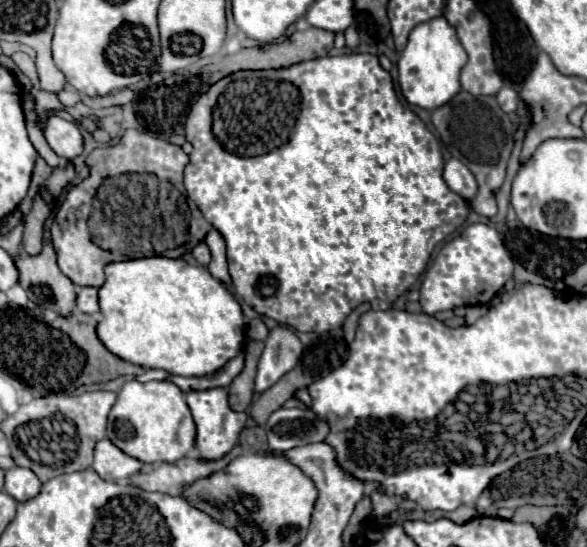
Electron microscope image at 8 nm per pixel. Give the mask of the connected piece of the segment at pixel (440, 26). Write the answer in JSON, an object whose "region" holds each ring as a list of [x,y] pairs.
{"region":[[[438,16],[436,20],[418,24],[410,36],[408,44],[398,60],[398,84],[404,98],[420,108],[432,110],[446,104],[460,90],[460,70],[466,64],[466,52],[456,36],[456,30]]]}

